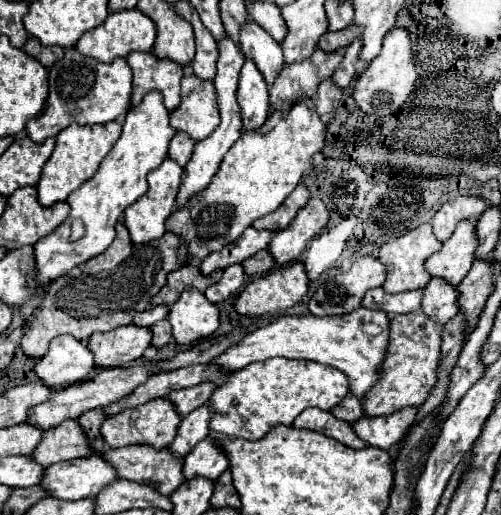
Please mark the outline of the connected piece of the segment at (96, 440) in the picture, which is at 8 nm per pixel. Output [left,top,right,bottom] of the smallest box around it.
[77,408,105,456]

